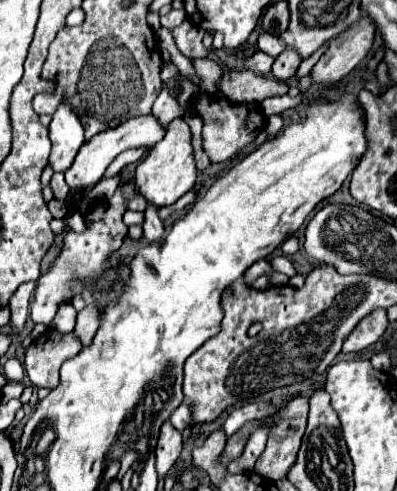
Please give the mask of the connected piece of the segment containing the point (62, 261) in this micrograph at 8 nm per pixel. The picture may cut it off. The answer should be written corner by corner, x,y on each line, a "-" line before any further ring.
118,188
110,200
96,202
92,210
84,214
84,224
86,224
84,234
66,230
62,252
56,256
50,270
42,274
36,284
36,290
30,302
30,318
34,324
50,326
54,320
54,314
58,312
58,306
64,302
70,302
74,292
80,290
84,278
98,278
102,276
104,270
110,268
114,252
122,246
128,234
128,226
122,222
122,216
126,210
128,210
128,198
122,194
122,188

